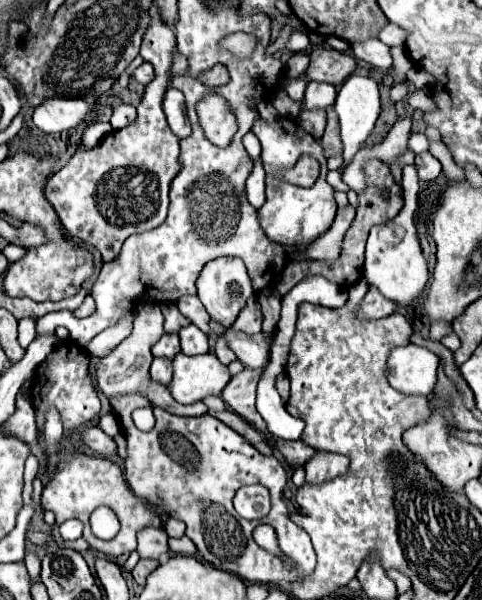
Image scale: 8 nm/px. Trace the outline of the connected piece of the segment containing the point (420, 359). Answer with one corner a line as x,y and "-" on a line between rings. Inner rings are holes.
409,343
392,349
386,361
386,379
398,391
430,395
436,385
438,357
425,347

